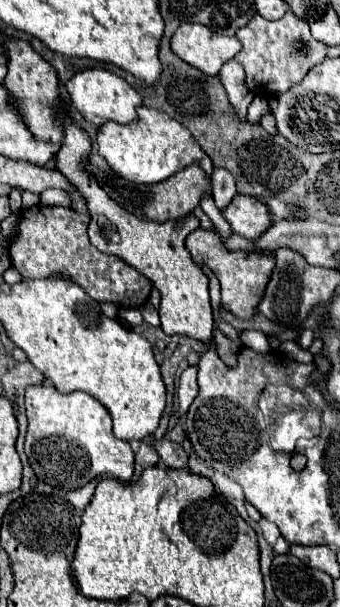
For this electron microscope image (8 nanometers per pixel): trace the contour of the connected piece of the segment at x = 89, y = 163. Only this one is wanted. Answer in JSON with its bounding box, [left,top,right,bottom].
[86,142,210,222]

